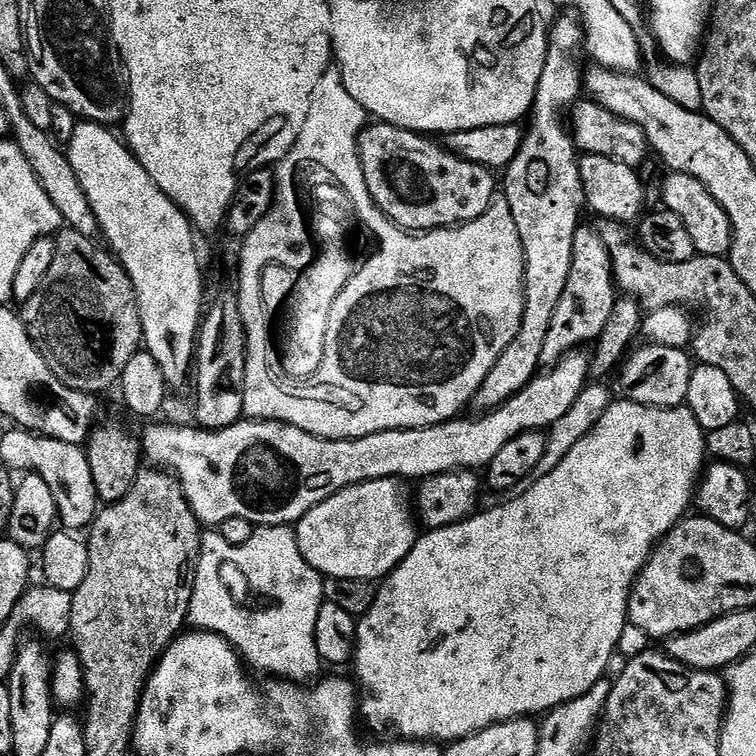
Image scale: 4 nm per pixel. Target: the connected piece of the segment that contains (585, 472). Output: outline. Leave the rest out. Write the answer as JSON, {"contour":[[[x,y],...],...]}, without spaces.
{"contour":[[[617,399],[606,414],[598,418],[598,426],[594,426],[594,430],[586,434],[586,438],[582,438],[582,442],[578,442],[578,446],[574,446],[546,478],[534,482],[526,494],[512,496],[489,512],[477,511],[460,524],[425,531],[410,554],[406,554],[404,561],[390,573],[390,579],[379,585],[376,601],[368,613],[359,617],[356,626],[355,679],[362,689],[358,712],[363,723],[365,720],[376,732],[388,732],[393,728],[396,731],[393,733],[405,740],[451,742],[507,720],[539,717],[586,694],[606,676],[607,663],[621,647],[620,639],[628,624],[628,599],[652,549],[675,524],[689,515],[688,507],[693,507],[697,485],[706,468],[705,437],[704,429],[687,406],[651,408],[632,400]]]}

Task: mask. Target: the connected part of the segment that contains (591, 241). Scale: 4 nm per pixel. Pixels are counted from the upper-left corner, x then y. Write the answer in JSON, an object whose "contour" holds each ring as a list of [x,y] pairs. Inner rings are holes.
{"contour":[[[582,224],[575,232],[574,254],[566,287],[561,301],[551,318],[550,331],[546,334],[545,345],[540,357],[541,367],[549,368],[557,364],[571,351],[593,343],[600,336],[606,321],[610,318],[614,302],[618,299],[618,289],[612,274],[609,251],[602,242],[595,227]]]}

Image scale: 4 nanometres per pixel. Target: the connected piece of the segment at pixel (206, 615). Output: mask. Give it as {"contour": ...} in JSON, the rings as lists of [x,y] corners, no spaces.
{"contour":[[[260,526],[250,542],[242,542],[242,546],[230,546],[219,531],[205,531],[200,537],[200,561],[194,594],[190,598],[188,624],[193,629],[226,638],[253,673],[265,672],[265,677],[289,682],[312,682],[321,675],[322,668],[318,647],[315,646],[315,626],[319,608],[325,602],[325,577],[306,562],[301,541],[292,531],[288,526]]]}

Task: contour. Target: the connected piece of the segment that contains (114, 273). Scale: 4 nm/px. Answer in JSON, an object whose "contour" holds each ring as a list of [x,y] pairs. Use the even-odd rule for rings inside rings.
{"contour":[[[65,227],[63,231],[55,237],[56,249],[54,250],[54,262],[50,265],[50,270],[46,274],[46,278],[42,278],[42,286],[31,298],[22,306],[22,319],[26,330],[30,334],[30,338],[34,342],[34,346],[42,354],[42,358],[52,368],[52,373],[61,380],[67,388],[73,388],[79,392],[87,392],[89,394],[101,394],[107,388],[115,389],[119,385],[122,378],[122,370],[126,370],[130,358],[134,358],[134,354],[141,351],[142,341],[144,338],[142,318],[139,317],[139,303],[136,300],[135,288],[131,284],[131,278],[127,274],[127,270],[123,268],[120,261],[112,254],[107,247],[99,248],[93,237],[76,232],[70,227]]]}

